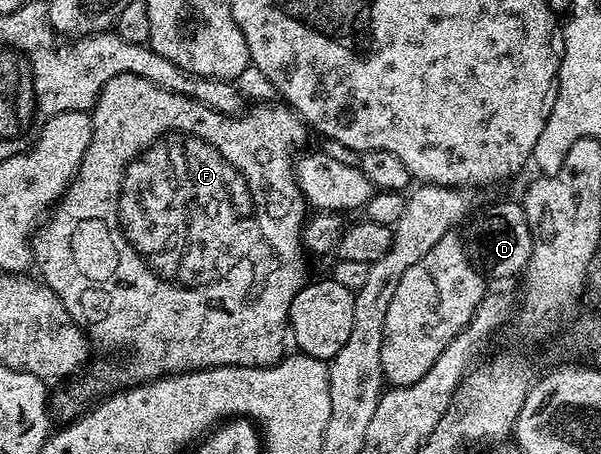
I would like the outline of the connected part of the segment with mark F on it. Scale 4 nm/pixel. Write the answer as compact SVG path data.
M122 73L105 83L95 101L94 109L89 113L91 142L81 159L79 170L68 185L66 193L50 210L45 223L40 224L34 234L33 265L36 270L39 268L38 276L43 284L53 290L57 299L61 299L65 311L69 311L71 318L82 327L92 342L100 341L107 349L124 349L127 357L120 361L92 360L82 375L68 380L64 389L59 389L56 393L54 390L49 397L49 409L58 420L60 417L60 422L74 421L96 399L132 385L150 383L177 373L192 373L195 369L212 369L218 365L269 367L283 360L283 344L286 341L288 344L289 341L289 307L297 291L301 291L309 281L308 258L301 240L309 206L303 200L303 192L295 181L293 168L293 155L306 146L303 144L307 141L309 126L290 105L273 104L255 103L251 105L251 110L248 108L242 115L228 115L210 109L203 102L186 97L183 93L162 89L141 75Z

